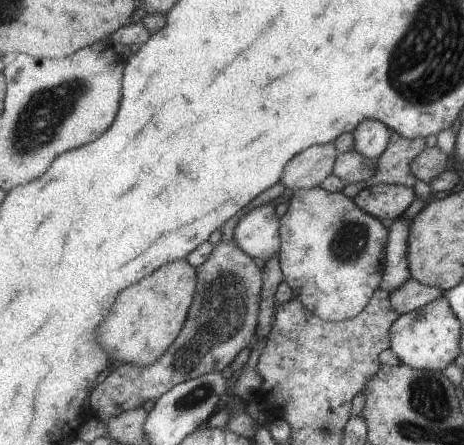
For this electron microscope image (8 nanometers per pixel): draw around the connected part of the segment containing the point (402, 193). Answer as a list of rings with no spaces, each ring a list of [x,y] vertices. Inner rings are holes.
[[[377,184],[363,188],[354,200],[361,209],[381,219],[395,220],[417,199],[415,189],[403,184]]]

